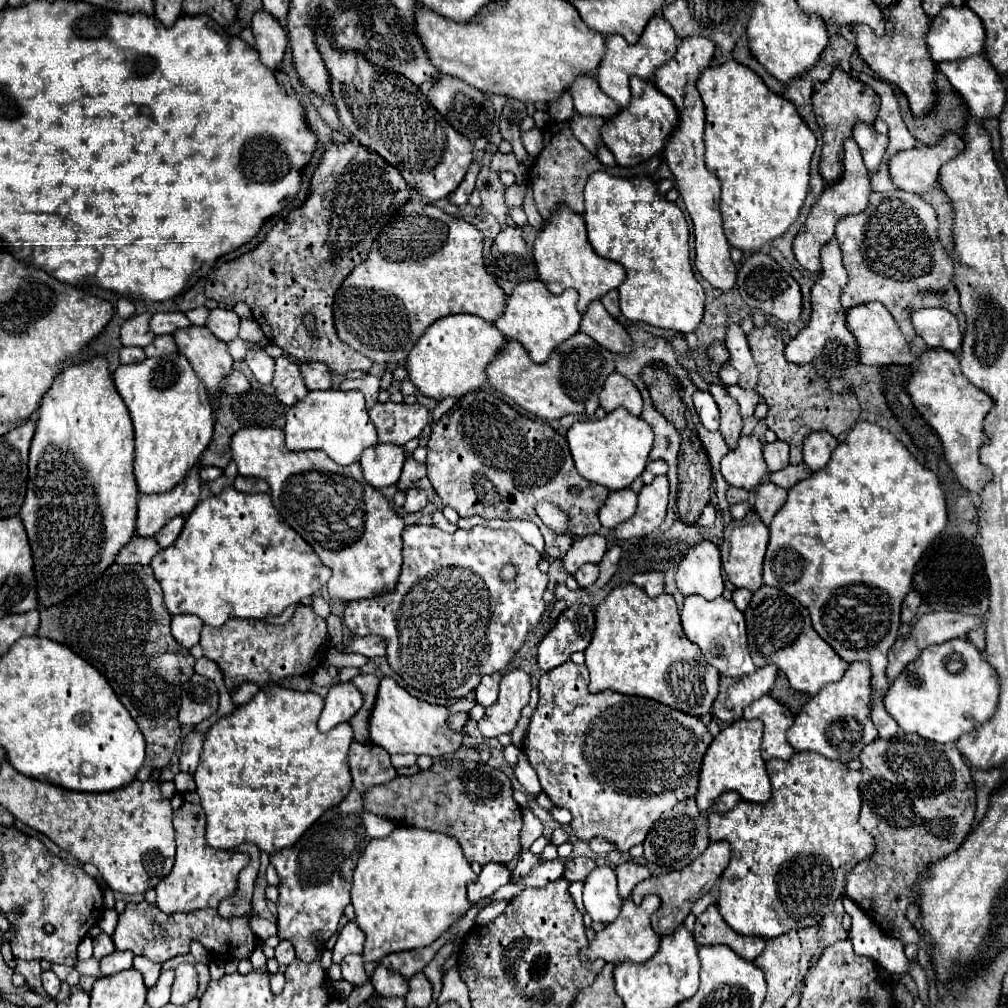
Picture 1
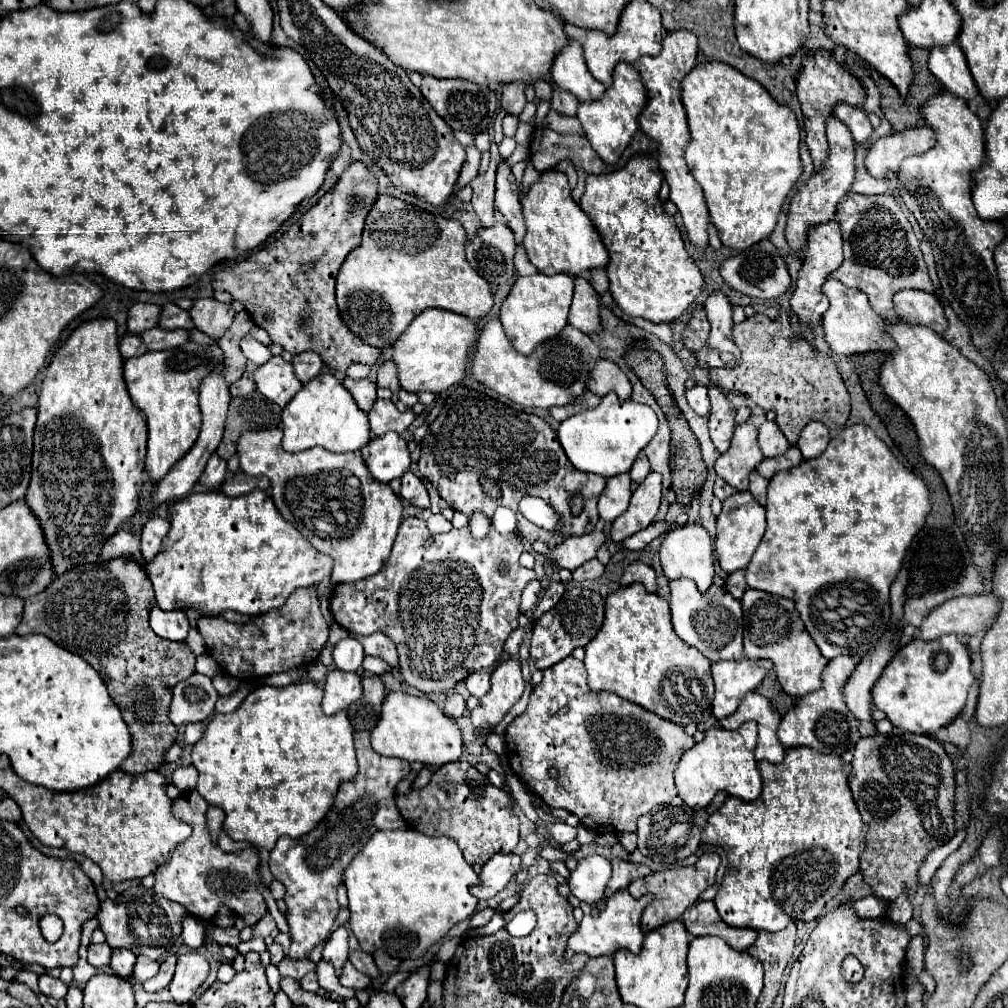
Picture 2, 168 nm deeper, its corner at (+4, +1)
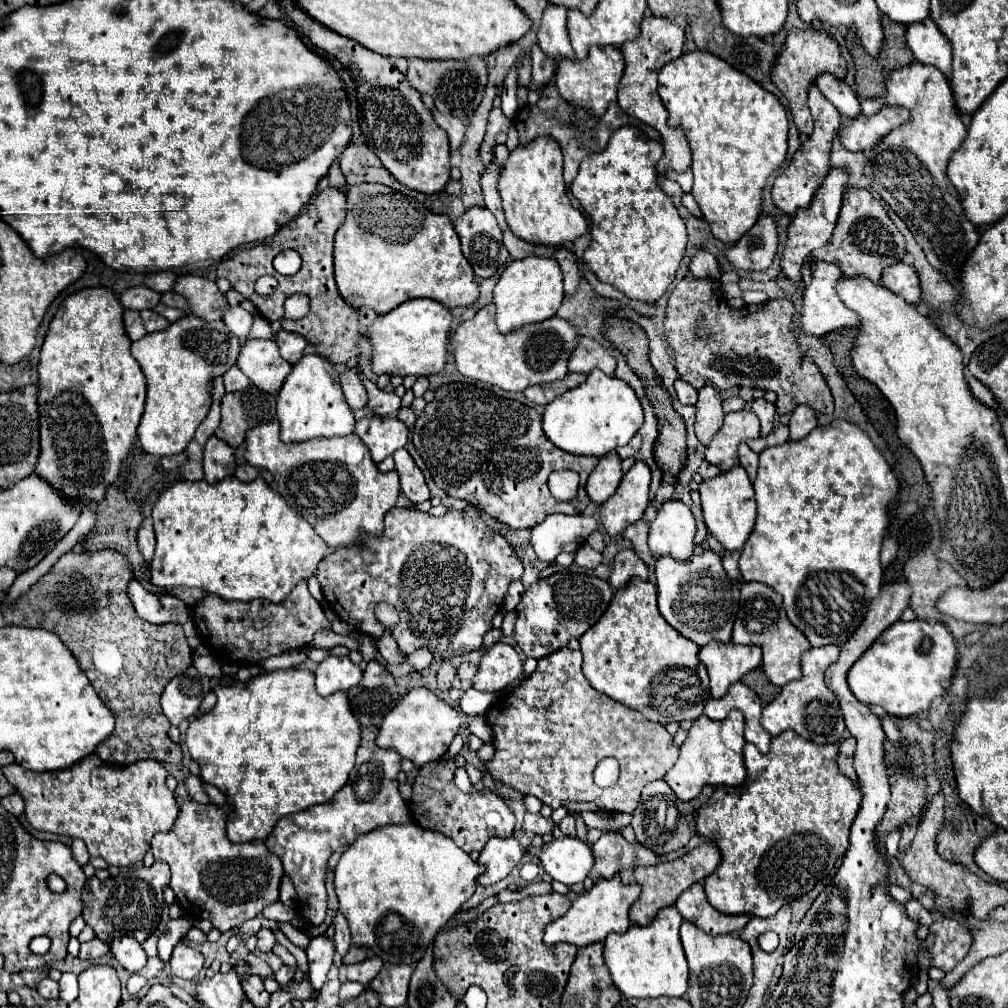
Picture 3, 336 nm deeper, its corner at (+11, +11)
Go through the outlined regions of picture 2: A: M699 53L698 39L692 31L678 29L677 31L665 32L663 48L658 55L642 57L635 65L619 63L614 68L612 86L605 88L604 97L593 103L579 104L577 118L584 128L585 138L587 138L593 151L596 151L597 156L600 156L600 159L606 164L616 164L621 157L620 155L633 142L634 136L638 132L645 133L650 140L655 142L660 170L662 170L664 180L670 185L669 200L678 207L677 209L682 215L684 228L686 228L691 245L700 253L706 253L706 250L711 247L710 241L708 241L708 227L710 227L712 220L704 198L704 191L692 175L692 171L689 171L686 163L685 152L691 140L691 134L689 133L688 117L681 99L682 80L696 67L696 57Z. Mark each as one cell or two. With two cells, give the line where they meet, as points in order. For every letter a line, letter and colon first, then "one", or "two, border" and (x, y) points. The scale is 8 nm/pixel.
A: two, border (634, 65), (648, 96), (638, 118), (641, 131)

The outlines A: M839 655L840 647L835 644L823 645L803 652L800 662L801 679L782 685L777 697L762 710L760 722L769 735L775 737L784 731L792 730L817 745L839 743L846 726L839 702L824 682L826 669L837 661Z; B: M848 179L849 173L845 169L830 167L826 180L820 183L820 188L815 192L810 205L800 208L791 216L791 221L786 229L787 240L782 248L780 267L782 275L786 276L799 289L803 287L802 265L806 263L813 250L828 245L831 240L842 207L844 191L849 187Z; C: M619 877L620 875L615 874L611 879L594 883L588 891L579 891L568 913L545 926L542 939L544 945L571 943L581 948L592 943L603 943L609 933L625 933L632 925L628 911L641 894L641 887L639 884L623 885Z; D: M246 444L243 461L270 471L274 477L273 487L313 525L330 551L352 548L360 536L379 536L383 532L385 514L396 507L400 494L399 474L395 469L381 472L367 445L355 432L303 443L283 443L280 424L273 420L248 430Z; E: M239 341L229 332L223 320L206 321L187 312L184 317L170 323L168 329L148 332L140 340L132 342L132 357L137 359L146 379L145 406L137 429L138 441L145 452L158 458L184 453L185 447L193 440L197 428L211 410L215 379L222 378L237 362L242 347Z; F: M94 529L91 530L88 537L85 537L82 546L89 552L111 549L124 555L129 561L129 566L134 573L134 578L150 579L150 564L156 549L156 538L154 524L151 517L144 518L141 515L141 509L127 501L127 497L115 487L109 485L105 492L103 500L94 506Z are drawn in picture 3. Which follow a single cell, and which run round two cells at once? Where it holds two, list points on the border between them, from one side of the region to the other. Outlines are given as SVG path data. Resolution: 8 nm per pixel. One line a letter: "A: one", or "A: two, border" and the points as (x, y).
A: one
B: one
C: one
D: one
E: one
F: two, border (143, 517), (137, 531), (136, 540), (141, 556), (149, 564)

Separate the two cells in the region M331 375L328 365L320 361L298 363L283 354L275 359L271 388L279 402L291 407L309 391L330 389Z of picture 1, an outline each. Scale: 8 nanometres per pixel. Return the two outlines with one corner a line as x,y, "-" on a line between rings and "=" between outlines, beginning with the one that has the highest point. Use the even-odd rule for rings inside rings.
285,354
275,359
271,388
273,388
277,400
285,407
296,404
309,392
301,376
298,362
=
320,361
298,363
304,384
309,391
328,390
331,384
331,371

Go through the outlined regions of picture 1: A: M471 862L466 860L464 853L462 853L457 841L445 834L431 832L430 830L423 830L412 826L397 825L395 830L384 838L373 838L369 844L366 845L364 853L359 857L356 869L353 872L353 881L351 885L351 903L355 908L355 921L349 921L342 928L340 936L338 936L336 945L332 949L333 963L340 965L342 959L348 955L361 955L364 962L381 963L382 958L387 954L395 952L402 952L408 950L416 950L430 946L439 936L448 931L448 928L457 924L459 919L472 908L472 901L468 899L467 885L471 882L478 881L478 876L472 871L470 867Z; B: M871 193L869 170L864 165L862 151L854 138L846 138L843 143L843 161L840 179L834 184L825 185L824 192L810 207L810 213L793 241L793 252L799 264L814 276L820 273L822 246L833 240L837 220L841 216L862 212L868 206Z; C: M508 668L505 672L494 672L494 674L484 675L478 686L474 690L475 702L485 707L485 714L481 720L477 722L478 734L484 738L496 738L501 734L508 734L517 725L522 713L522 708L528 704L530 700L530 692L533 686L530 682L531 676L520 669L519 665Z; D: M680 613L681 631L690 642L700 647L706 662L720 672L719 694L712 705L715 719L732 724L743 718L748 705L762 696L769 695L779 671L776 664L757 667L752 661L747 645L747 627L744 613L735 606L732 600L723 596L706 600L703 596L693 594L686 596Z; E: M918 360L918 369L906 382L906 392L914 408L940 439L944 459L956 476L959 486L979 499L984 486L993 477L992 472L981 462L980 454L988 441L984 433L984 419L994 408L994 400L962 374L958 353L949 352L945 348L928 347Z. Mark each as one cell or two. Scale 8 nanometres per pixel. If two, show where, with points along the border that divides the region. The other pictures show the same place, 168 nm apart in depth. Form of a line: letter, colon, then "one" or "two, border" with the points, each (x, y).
A: two, border (355, 921), (354, 923), (364, 937), (361, 955)
B: one
C: two, border (503, 673), (498, 682), (496, 699), (485, 707)
D: two, border (757, 668), (751, 673), (736, 677), (729, 675), (721, 676)
E: one

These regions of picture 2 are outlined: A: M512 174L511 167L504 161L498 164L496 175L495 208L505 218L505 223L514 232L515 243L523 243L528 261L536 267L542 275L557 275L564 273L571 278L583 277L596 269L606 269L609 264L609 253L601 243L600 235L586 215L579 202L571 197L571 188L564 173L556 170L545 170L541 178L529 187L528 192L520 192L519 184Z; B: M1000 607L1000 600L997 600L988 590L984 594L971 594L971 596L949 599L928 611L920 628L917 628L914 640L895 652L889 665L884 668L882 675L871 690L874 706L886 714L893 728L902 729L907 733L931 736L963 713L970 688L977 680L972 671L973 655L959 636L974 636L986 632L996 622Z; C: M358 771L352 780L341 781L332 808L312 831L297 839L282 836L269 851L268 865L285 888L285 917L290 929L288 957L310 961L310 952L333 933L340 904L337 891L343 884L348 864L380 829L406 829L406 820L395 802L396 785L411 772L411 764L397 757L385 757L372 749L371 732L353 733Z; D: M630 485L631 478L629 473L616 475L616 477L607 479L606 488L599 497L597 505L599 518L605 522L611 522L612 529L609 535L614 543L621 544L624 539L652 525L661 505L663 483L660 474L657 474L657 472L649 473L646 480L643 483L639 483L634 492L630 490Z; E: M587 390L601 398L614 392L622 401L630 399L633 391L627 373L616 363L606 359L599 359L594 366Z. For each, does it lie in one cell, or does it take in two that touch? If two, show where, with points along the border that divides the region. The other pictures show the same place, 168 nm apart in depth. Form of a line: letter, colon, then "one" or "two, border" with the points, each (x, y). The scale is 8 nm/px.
A: two, border (522, 195), (520, 197), (520, 210), (524, 220), (523, 242)
B: two, border (958, 636), (953, 633), (947, 633), (929, 641), (915, 638)
C: one
D: two, border (632, 491), (627, 507), (611, 522)
E: one

